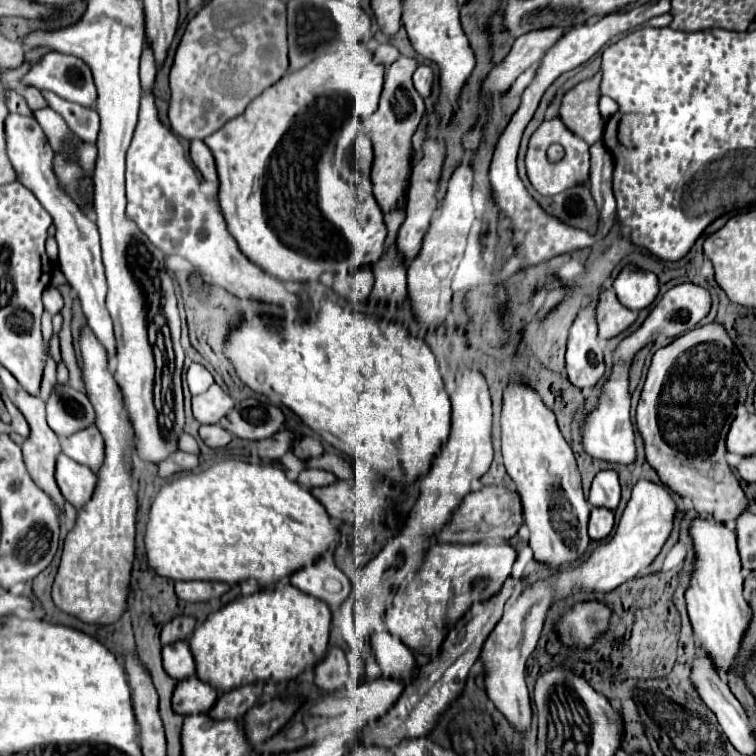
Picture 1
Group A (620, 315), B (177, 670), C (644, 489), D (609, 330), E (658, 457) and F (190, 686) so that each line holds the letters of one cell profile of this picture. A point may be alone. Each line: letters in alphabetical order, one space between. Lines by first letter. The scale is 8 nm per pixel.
A D
B
C
E
F

